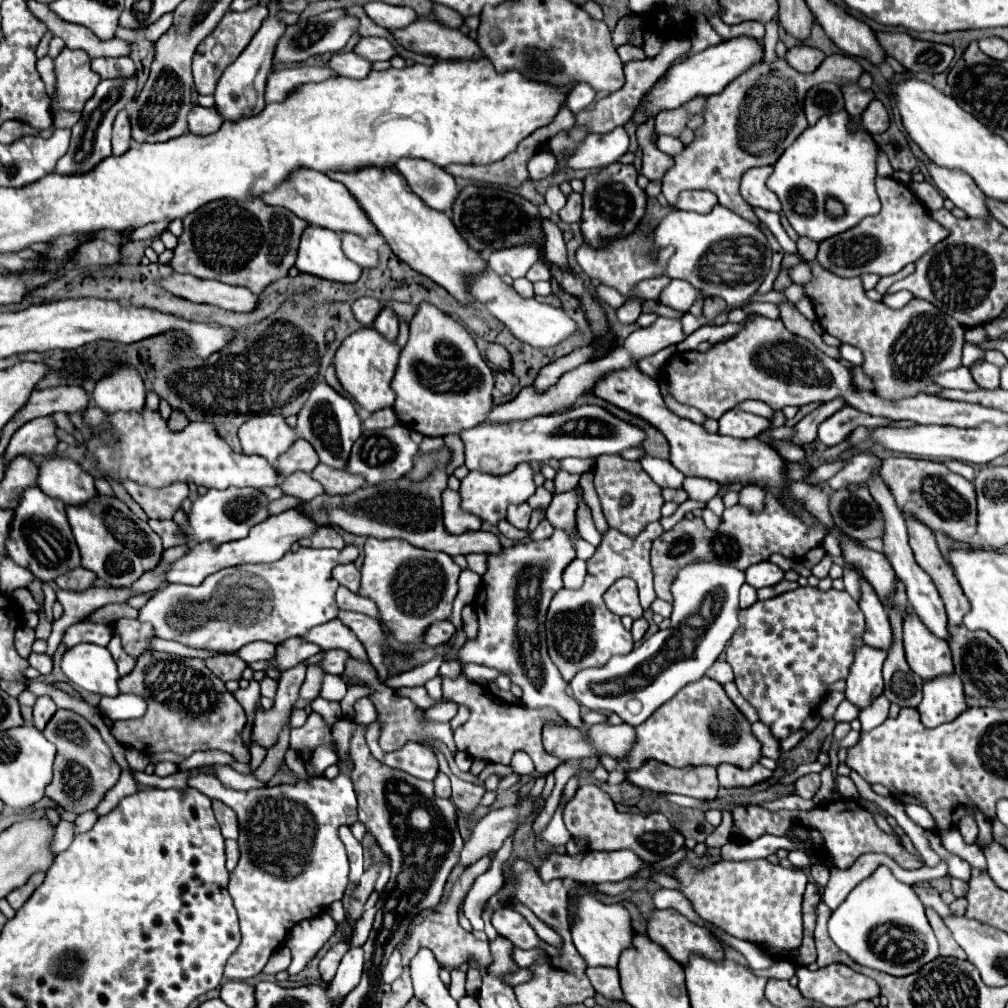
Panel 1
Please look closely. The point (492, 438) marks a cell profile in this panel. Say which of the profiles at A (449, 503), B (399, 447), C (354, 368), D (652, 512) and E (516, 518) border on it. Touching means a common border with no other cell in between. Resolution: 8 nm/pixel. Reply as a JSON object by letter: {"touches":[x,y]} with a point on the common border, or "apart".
{"A":"apart","B":"apart","C":"apart","D":{"touches":[608,454]},"E":"apart"}

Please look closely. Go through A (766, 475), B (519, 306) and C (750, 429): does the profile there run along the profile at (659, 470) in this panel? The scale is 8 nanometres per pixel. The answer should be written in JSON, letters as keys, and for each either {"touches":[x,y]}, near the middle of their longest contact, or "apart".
{"A":{"touches":[676,467]},"B":"apart","C":"apart"}

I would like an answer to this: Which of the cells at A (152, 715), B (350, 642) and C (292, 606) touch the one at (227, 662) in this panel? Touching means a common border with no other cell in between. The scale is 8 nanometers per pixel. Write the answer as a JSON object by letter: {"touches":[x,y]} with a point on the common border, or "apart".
{"A":{"touches":[213,673]},"B":"apart","C":{"touches":[226,653]}}

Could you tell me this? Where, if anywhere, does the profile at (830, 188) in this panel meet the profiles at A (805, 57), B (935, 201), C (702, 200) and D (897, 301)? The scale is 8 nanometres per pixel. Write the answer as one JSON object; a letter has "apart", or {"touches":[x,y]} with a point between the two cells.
{"A":"apart","B":"apart","C":"apart","D":"apart"}

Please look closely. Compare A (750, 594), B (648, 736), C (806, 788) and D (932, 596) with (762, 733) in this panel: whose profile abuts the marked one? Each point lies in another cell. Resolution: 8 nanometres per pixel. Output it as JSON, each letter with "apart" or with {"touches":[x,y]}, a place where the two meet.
{"A":"apart","B":{"touches":[756,739]},"C":"apart","D":"apart"}

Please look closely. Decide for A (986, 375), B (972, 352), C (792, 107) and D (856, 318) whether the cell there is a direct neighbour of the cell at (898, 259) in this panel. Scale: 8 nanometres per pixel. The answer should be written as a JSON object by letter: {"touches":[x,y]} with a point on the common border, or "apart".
{"A":"apart","B":"apart","C":"apart","D":{"touches":[835,273]}}

